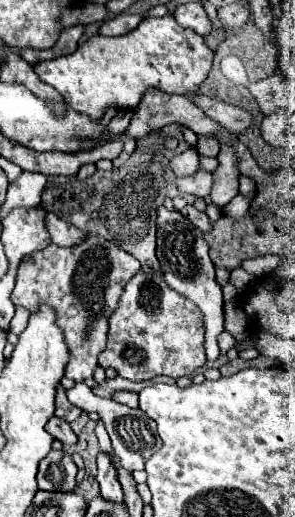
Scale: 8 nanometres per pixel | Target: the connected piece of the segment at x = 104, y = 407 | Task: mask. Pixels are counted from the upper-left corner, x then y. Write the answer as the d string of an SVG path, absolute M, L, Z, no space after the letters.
M82 382L82 384L74 384L74 388L66 390L68 400L78 406L84 412L98 412L98 416L102 418L106 432L112 440L112 448L114 448L114 456L118 458L118 462L122 464L122 468L134 472L134 470L144 470L146 460L158 450L158 446L162 446L162 440L158 438L156 432L156 422L152 418L148 418L140 408L128 408L122 406L114 400L108 398L98 398L92 394L92 390Z

